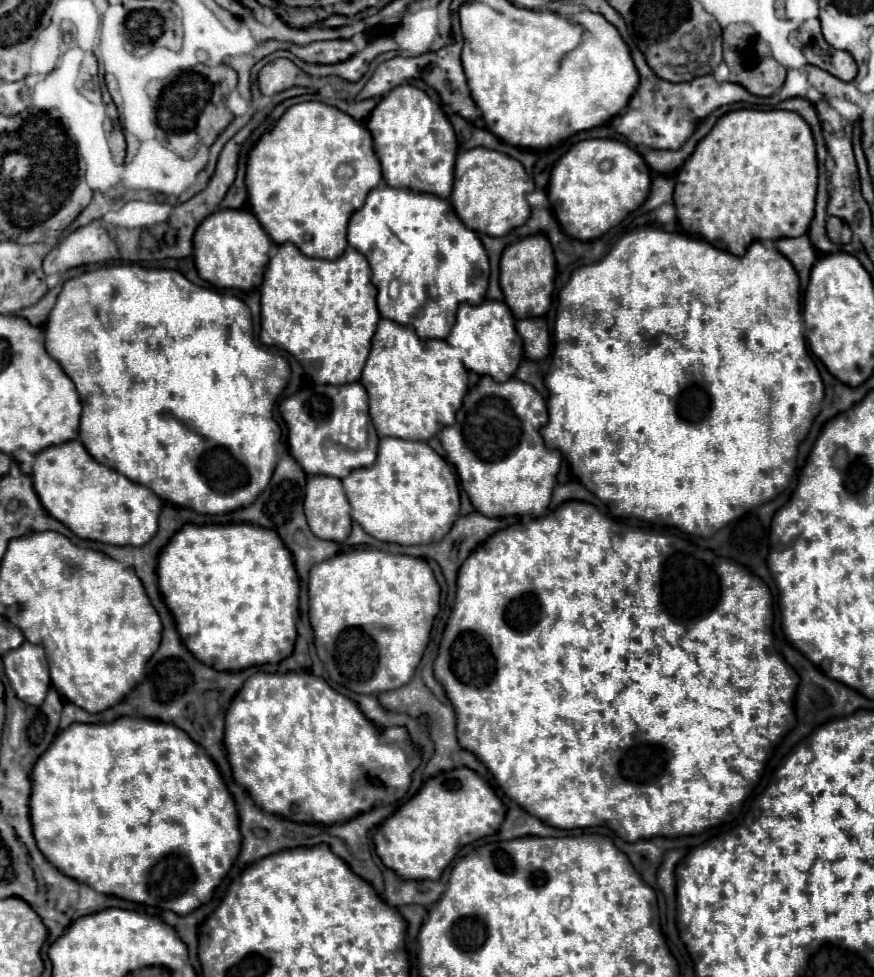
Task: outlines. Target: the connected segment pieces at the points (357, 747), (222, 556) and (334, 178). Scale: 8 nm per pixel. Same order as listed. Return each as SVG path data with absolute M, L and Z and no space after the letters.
M286 672L286 674L254 674L250 676L242 690L236 694L236 698L232 700L228 712L226 712L226 732L224 732L224 744L228 750L228 760L234 772L234 780L238 784L242 784L250 796L254 798L254 802L264 810L264 812L272 812L278 816L284 816L292 822L318 822L318 824L338 824L338 822L346 822L362 812L368 812L374 808L374 804L384 804L390 806L398 800L402 800L410 784L412 784L412 774L414 770L420 766L420 750L412 744L410 734L404 726L390 726L390 728L378 728L374 726L372 720L368 720L364 716L364 712L358 708L358 704L354 700L350 700L348 696L336 692L324 678L314 676L312 672Z
M186 524L160 552L158 586L176 618L176 628L184 646L200 662L216 670L244 670L258 664L278 664L294 650L300 582L292 554L276 530L264 530L256 524Z
M302 102L290 106L284 116L252 148L246 170L248 202L260 224L276 244L294 242L312 258L338 258L348 246L348 222L364 206L364 198L382 180L380 160L372 146L368 128L352 116L322 102Z

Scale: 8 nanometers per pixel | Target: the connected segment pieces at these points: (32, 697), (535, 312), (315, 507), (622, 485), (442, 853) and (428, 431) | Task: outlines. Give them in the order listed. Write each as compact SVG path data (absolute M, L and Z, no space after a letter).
M24 642L16 650L4 654L2 662L16 696L26 704L40 706L50 688L50 674L44 650L40 646Z
M528 236L504 250L500 260L500 288L516 318L536 318L548 312L554 292L554 274L556 260L546 236Z
M310 476L306 484L304 514L314 536L332 542L344 542L352 530L350 506L340 478Z
M650 225L634 229L625 233L612 246L612 250L606 254L606 258L602 258L600 262L594 262L594 264L588 264L588 266L582 266L582 268L574 270L570 280L568 280L568 284L558 294L558 314L556 314L556 324L554 324L554 354L552 354L550 372L546 376L546 388L550 392L550 396L548 396L548 424L540 430L542 438L546 440L548 448L560 450L568 458L570 468L578 476L578 480L590 492L594 492L602 502L606 502L610 506L612 516L616 516L616 518L634 516L634 518L648 520L648 522L662 522L662 524L668 524L668 526L676 526L682 532L708 538L716 530L720 530L720 526L726 526L728 522L740 518L750 508L756 508L756 506L776 498L782 490L786 490L792 474L794 474L794 468L796 468L794 460L796 460L796 454L798 454L798 446L806 438L814 418L818 416L820 404L822 404L822 398L824 398L824 384L822 384L822 378L820 378L820 372L818 372L818 368L814 364L812 354L808 354L808 350L806 350L806 336L804 334L806 334L806 330L804 330L802 312L800 312L800 280L798 280L798 274L796 274L792 262L788 262L788 258L784 258L784 254L780 254L778 250L766 248L762 242L754 242L743 256L734 256L730 252L714 248L712 244L708 244L704 240L696 240L696 238L692 238L688 234L666 232L660 227Z
M456 768L430 778L394 816L380 824L374 846L382 862L406 880L438 880L458 850L474 840L496 834L506 808L496 792L470 768Z
M386 318L380 320L378 330L372 338L372 350L360 382L368 390L370 416L378 436L394 436L402 440L422 440L422 442L428 442L444 426L450 426L456 420L456 412L460 410L464 394L468 390L466 368L446 340L438 340L438 338L422 340L416 334L416 330L412 330L410 326L400 326Z

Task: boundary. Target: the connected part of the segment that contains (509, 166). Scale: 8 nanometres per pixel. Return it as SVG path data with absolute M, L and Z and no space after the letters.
M472 148L460 152L456 158L456 178L450 202L468 228L488 236L504 236L528 220L530 206L526 196L532 190L534 180L526 174L518 160L496 150Z

